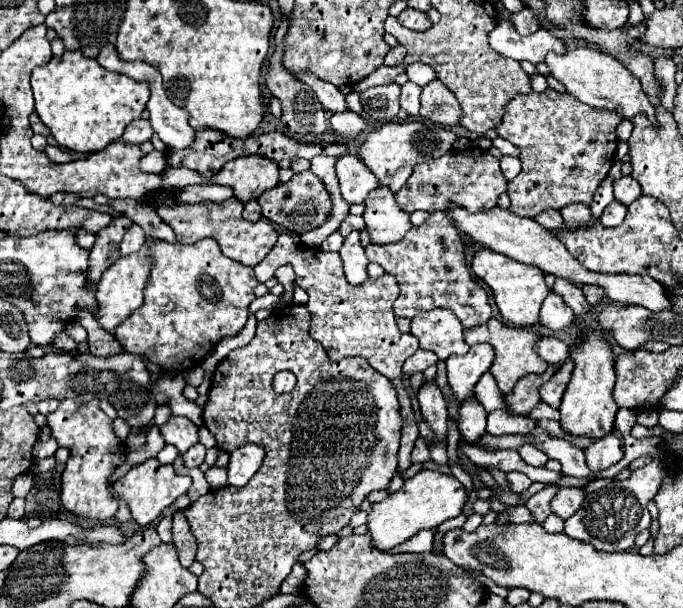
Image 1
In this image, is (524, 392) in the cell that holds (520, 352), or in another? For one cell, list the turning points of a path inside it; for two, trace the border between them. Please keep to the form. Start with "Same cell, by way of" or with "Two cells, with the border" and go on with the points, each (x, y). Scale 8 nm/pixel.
Two cells, with the border (503, 395), (512, 393), (515, 383), (524, 376), (533, 373), (542, 375), (546, 372), (549, 365)

